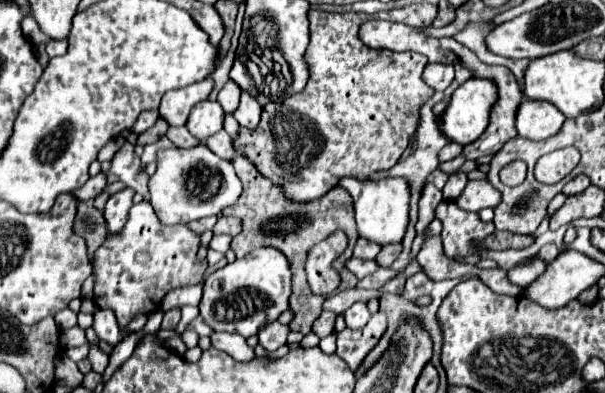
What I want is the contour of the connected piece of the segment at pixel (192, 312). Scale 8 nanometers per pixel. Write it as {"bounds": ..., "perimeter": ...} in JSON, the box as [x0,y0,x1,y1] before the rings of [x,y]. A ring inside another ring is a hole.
{"bounds":[175,306,199,334],"perimeter":[[[183,306],[181,308],[181,312],[183,312],[183,318],[181,318],[181,324],[175,328],[175,332],[181,334],[183,330],[185,330],[185,326],[199,314],[199,308],[197,306]]]}

